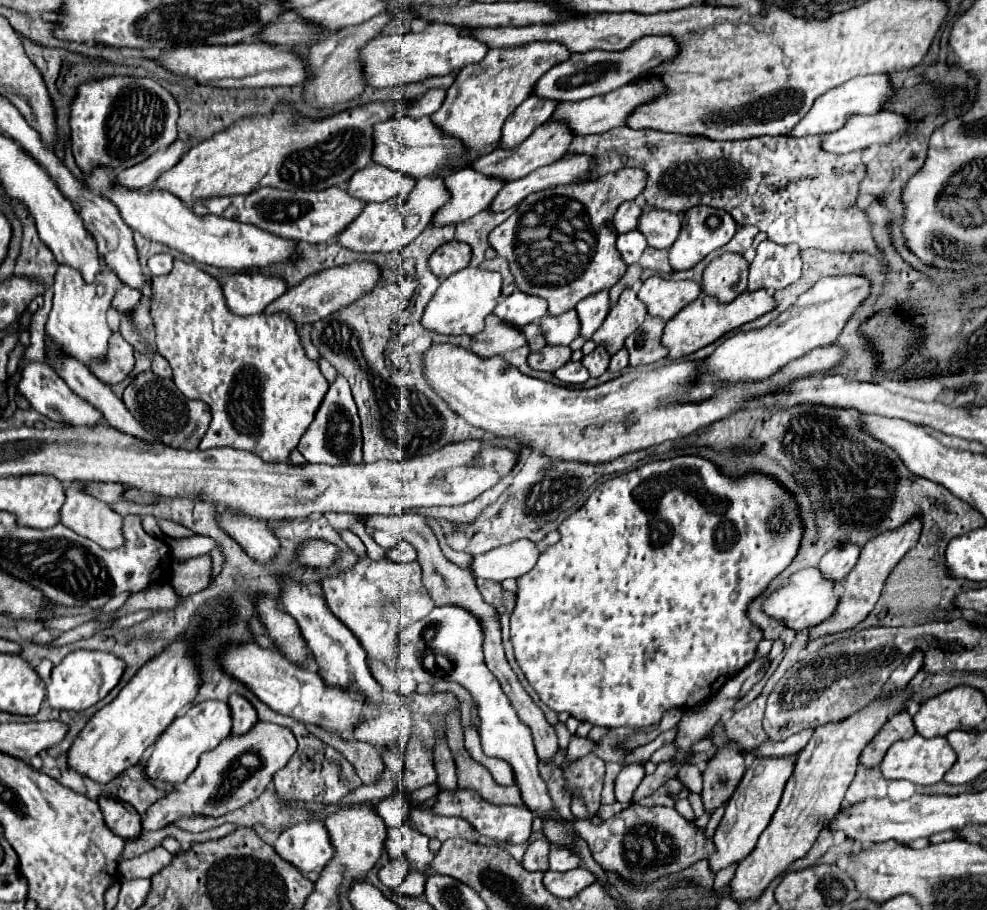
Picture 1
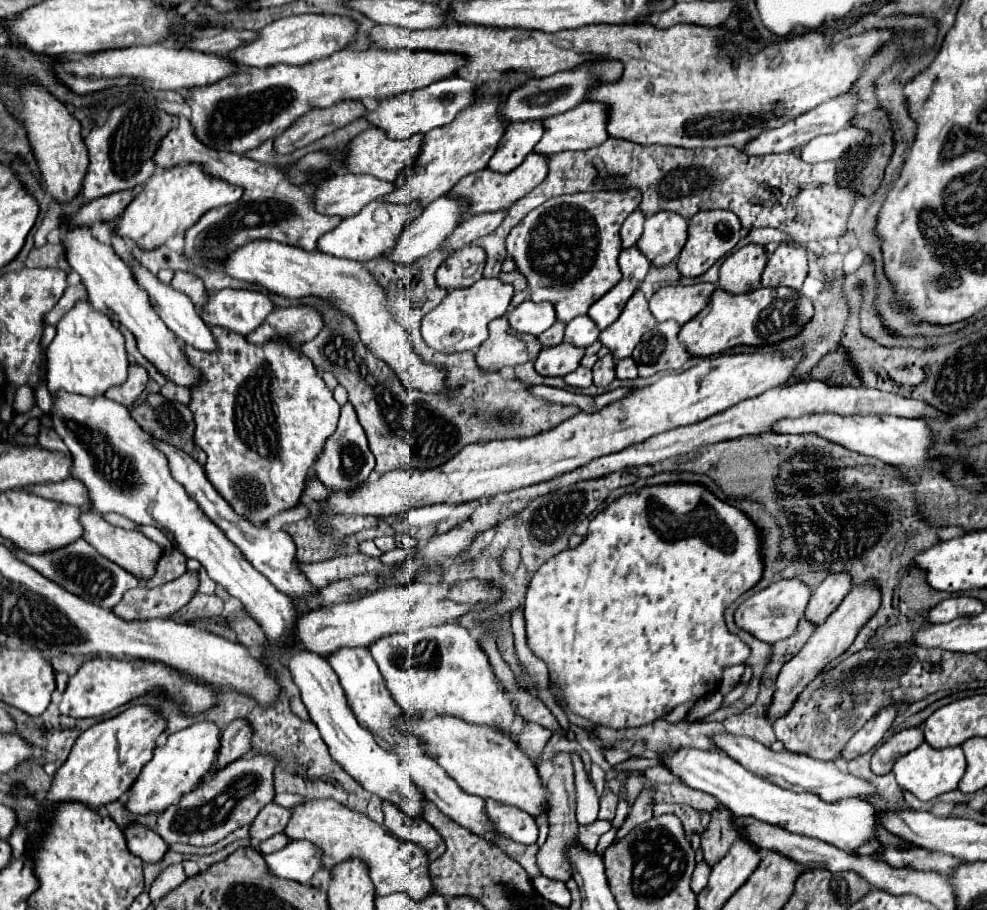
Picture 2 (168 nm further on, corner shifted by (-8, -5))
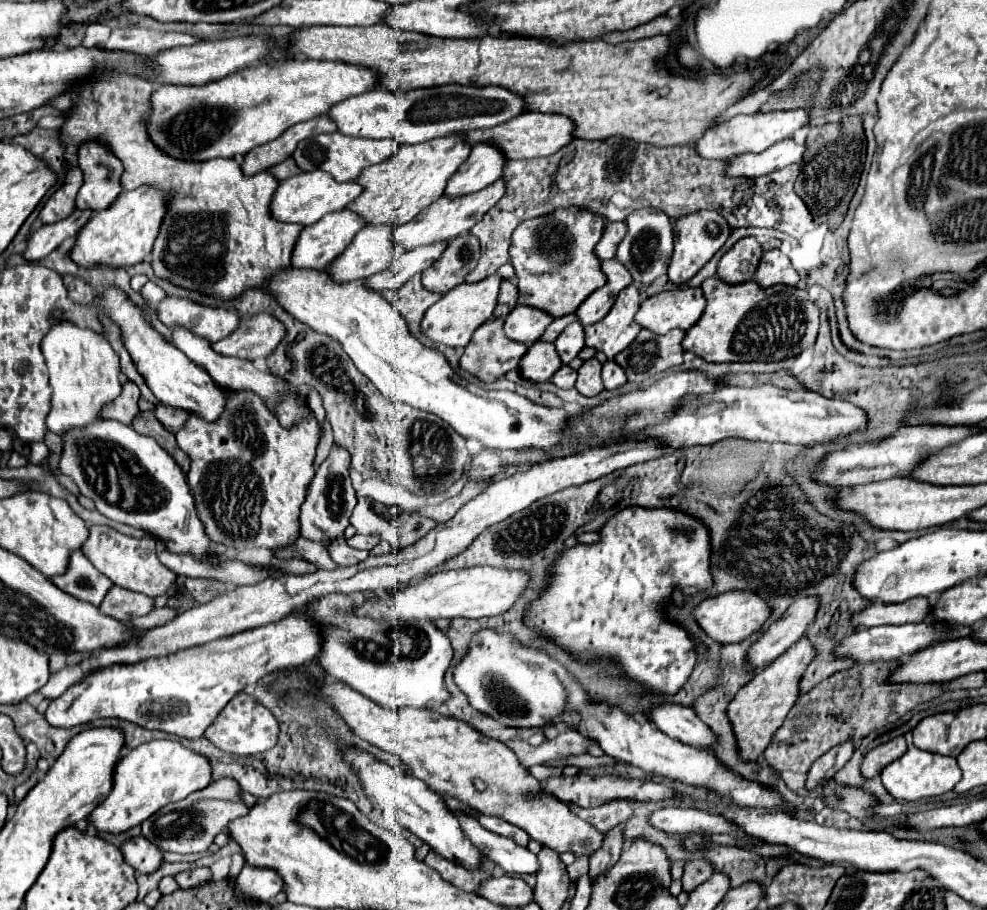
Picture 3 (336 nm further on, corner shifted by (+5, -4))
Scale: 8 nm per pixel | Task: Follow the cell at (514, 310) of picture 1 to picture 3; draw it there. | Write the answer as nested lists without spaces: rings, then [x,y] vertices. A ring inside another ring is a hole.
[[[516,306],[506,318],[504,318],[504,332],[510,340],[532,344],[536,342],[546,326],[554,318],[548,312],[542,312],[532,306]]]

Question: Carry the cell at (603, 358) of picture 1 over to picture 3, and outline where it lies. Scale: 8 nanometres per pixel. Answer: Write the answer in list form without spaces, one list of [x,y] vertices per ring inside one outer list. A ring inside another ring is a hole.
[[[596,358],[586,360],[580,370],[578,370],[578,380],[576,380],[576,390],[584,396],[596,396],[600,390],[604,390],[602,386],[602,378],[600,378],[600,370],[602,364]]]

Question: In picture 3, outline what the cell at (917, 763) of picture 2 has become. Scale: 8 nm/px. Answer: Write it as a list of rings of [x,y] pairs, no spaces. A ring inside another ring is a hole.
[[[912,746],[902,758],[894,760],[882,770],[882,784],[896,800],[920,800],[920,798],[930,798],[930,796],[940,796],[944,792],[950,792],[958,784],[960,776],[962,774],[956,764],[956,758],[926,752]]]

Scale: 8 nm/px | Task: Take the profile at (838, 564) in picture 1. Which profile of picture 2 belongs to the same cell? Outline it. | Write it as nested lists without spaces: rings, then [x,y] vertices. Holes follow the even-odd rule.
[[[847,573],[829,575],[813,593],[805,609],[805,619],[813,625],[821,625],[845,599],[851,589],[851,577]]]

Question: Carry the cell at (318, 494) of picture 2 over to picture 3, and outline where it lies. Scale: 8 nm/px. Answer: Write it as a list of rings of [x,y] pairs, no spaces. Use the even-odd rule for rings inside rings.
[[[340,536],[340,540],[334,540],[334,544],[324,544],[324,548],[328,550],[328,554],[332,556],[332,560],[338,566],[356,566],[360,564],[364,558],[368,558],[366,550],[356,550],[350,548],[344,540],[344,536]]]

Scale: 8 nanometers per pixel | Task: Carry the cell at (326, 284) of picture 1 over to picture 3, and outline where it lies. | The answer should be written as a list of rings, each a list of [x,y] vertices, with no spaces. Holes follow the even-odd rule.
[[[260,312],[244,318],[230,336],[214,342],[212,348],[224,356],[236,356],[244,360],[268,358],[284,336],[286,330],[280,320]]]

